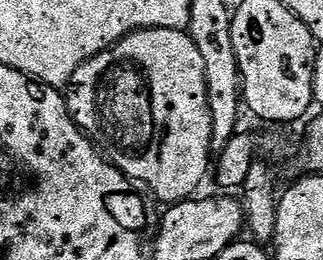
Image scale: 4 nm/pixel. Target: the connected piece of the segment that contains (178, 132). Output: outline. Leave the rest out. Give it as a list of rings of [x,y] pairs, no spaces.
[[[137,29],[128,37],[122,38],[116,45],[112,45],[106,51],[94,55],[72,76],[72,84],[66,93],[68,109],[72,118],[76,120],[79,129],[92,141],[93,145],[99,147],[104,156],[116,165],[130,179],[140,181],[148,186],[153,198],[160,203],[175,203],[187,201],[193,196],[192,193],[204,181],[204,176],[209,176],[208,157],[213,156],[212,152],[212,124],[210,123],[210,107],[206,99],[206,67],[202,63],[202,54],[192,41],[191,36],[183,29]]]

